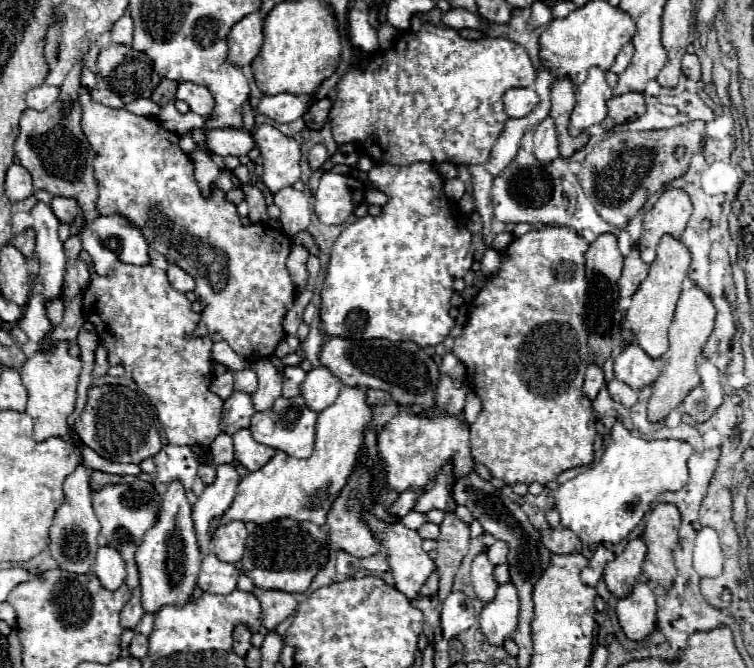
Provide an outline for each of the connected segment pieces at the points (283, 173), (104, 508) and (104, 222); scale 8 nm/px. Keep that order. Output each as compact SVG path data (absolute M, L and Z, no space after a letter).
M270 124L256 126L254 138L260 146L264 158L262 182L266 188L276 194L286 186L294 186L300 180L300 148L298 144L284 136L278 128Z
M136 480L132 484L104 486L102 490L98 490L98 492L92 494L92 504L94 504L96 518L98 518L100 526L102 526L100 536L98 536L98 544L100 546L112 546L112 548L116 548L122 554L122 558L128 564L126 584L128 584L130 590L134 590L140 584L140 576L138 576L138 566L136 566L136 560L134 560L134 552L140 546L144 532L156 524L158 510L160 510L160 494L154 490L152 482Z
M98 216L92 224L84 226L80 230L80 234L82 234L82 248L92 256L92 264L98 274L110 274L110 268L114 266L114 262L126 262L126 264L134 264L134 266L150 264L146 238L140 234L138 228L130 226L126 222L126 218Z

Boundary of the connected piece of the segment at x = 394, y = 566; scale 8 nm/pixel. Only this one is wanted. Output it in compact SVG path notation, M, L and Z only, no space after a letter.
M364 512L364 520L368 522L368 526L372 528L372 532L382 542L382 546L384 546L384 550L388 554L388 566L392 570L396 588L402 594L406 594L410 598L410 602L412 602L416 598L416 594L420 592L422 584L428 580L428 576L436 570L434 560L428 556L428 552L422 550L422 538L420 538L418 530L410 530L410 528L406 528L400 522L396 522L396 524L384 524L372 512Z

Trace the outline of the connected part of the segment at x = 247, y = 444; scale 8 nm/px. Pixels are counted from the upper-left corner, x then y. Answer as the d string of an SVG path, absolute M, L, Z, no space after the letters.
M238 430L234 436L234 452L236 452L236 462L240 462L242 466L246 466L250 472L260 470L272 456L274 456L274 448L260 444L252 438L250 430Z

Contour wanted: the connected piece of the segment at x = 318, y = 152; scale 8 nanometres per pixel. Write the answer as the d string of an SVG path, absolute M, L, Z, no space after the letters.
M322 144L314 146L314 148L308 152L308 164L310 164L310 170L318 170L326 160L328 160L328 154L326 154L326 148L324 148Z

